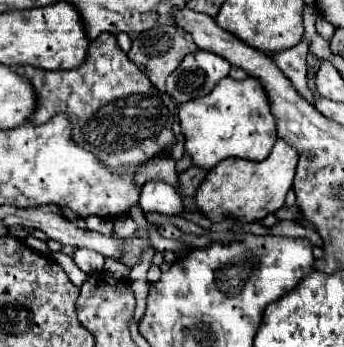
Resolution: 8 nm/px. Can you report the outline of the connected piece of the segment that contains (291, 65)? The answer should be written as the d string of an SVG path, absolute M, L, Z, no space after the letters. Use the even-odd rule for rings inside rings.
M301 40L291 50L283 50L279 54L273 54L271 58L279 66L279 70L291 80L291 84L297 88L297 92L305 100L315 104L315 96L307 86L307 52L309 52L309 46L305 40Z

